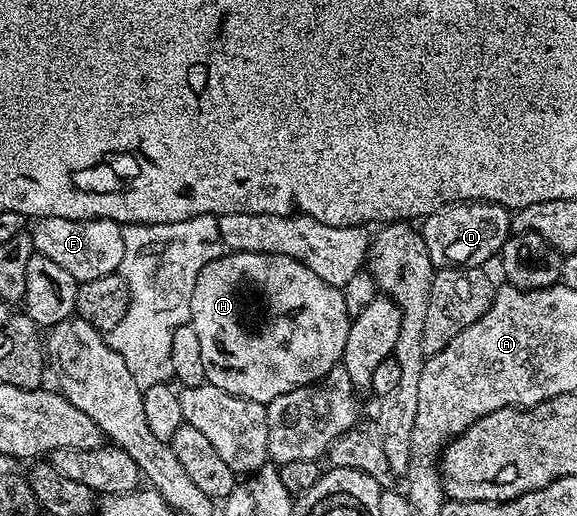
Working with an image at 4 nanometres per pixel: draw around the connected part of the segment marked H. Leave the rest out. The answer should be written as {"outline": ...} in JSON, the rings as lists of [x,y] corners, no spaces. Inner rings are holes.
{"outline":[[[230,251],[223,253],[219,259],[213,259],[208,265],[204,265],[204,269],[200,269],[200,277],[196,277],[196,289],[192,293],[190,323],[196,329],[196,337],[200,337],[200,354],[204,356],[206,382],[216,385],[236,397],[267,404],[284,393],[292,393],[292,389],[317,384],[332,368],[341,364],[344,341],[348,341],[351,318],[352,316],[348,313],[348,305],[344,305],[341,290],[328,285],[328,281],[320,281],[320,277],[316,277],[316,273],[312,273],[312,269],[308,269],[308,265],[282,255]]]}

